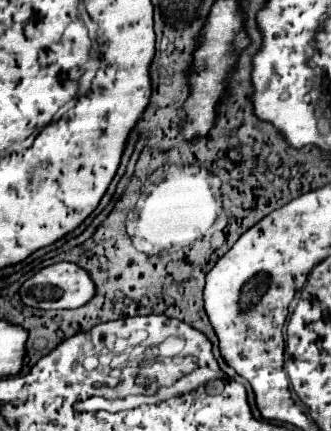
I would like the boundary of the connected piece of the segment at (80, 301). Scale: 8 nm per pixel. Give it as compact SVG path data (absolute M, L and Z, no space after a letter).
M57 262L47 268L41 268L29 280L25 280L19 288L19 296L25 306L43 308L43 310L59 310L59 308L79 308L87 304L95 294L95 286L89 274L71 262Z

